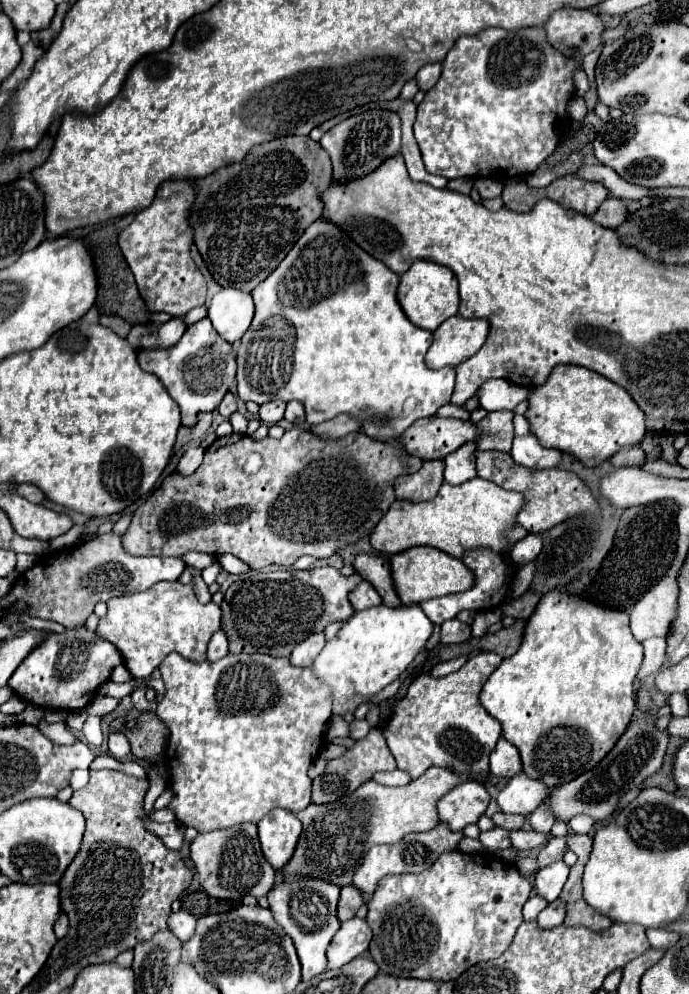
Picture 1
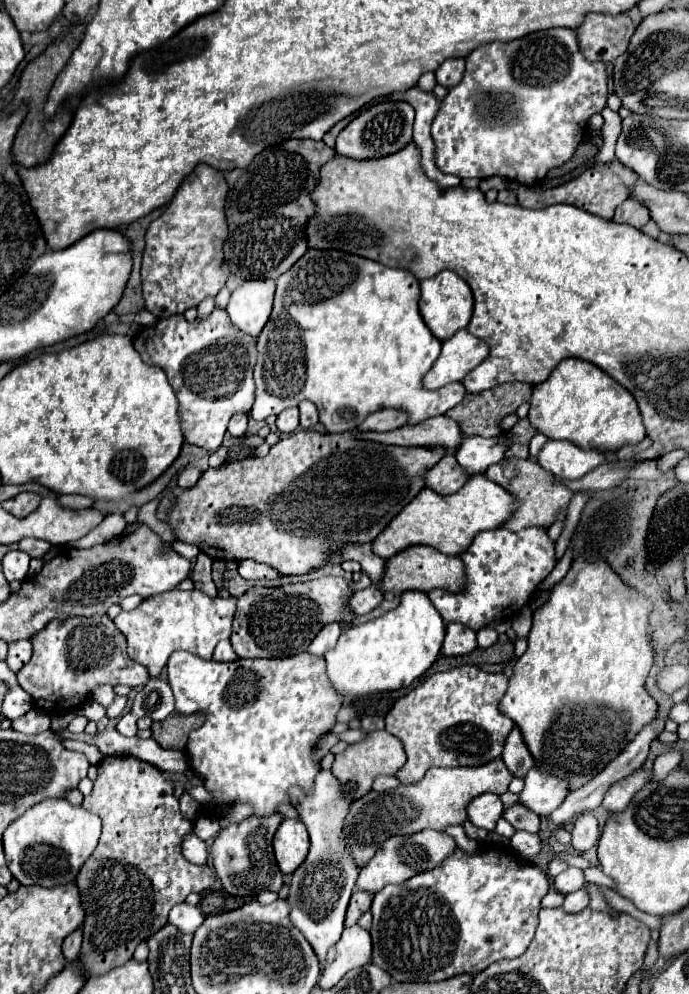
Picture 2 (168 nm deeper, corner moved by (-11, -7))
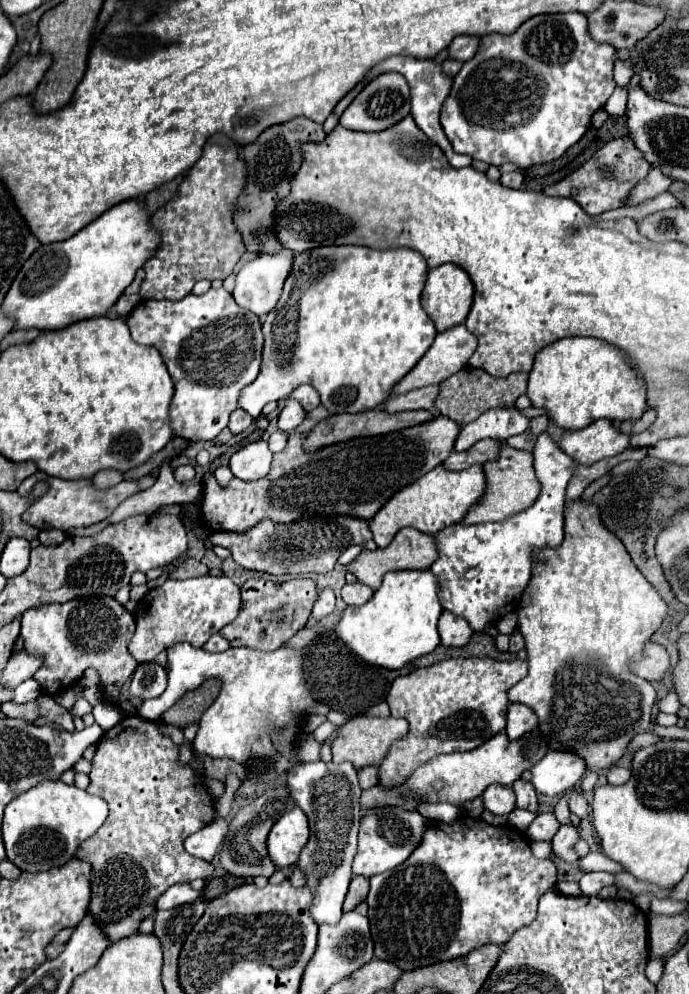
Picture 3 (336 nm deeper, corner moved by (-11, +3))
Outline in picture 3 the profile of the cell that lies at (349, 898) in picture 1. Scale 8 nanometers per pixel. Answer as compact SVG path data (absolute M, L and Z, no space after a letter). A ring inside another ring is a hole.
M355 876L351 880L349 892L347 892L347 898L345 898L345 904L343 904L343 912L355 910L355 906L361 904L367 898L367 892L369 892L369 880L365 876Z

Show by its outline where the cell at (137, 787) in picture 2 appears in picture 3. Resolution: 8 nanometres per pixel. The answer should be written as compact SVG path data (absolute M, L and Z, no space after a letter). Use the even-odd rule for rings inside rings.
M125 716L117 726L107 730L97 744L91 768L91 784L87 792L101 796L109 804L109 816L103 826L79 846L79 860L85 860L93 868L91 904L89 916L107 936L109 944L119 942L139 930L143 918L155 912L157 898L179 882L191 882L195 878L207 880L213 874L213 864L199 860L185 852L183 840L193 832L207 826L213 818L213 802L203 784L203 776L195 774L189 764L179 766L179 748L169 736L157 730L157 724L143 720L141 716Z

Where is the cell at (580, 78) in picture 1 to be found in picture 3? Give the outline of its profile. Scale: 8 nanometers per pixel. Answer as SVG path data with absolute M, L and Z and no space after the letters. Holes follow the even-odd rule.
M615 88L615 92L609 96L609 100L605 104L605 110L611 116L623 116L625 104L627 104L627 88Z

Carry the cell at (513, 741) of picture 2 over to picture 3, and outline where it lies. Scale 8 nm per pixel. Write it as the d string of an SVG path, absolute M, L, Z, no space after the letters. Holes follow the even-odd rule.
M511 704L509 714L507 714L507 736L509 740L519 740L527 732L533 732L537 728L537 714L523 706L523 704Z

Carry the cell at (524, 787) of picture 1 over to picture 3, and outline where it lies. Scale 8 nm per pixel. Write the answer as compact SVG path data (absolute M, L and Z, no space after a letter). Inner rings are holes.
M547 752L541 762L531 768L531 784L545 796L559 796L573 788L583 774L583 758L575 758L575 754Z

